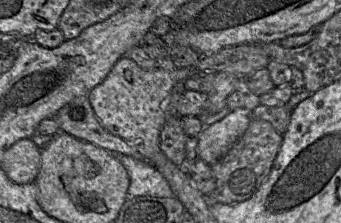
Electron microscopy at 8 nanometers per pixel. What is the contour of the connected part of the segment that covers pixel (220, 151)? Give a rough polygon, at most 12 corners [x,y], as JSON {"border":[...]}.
{"border":[[243,106],[205,126],[198,158],[218,162],[243,135],[252,112]]}

